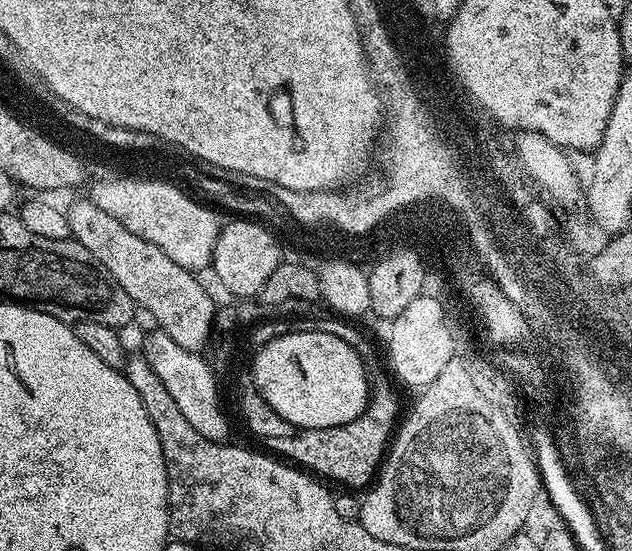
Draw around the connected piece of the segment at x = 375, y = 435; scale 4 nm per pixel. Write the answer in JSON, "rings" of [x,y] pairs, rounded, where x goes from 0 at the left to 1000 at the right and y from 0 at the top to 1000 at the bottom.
{"rings":[[[608,697],[603,704],[590,702],[574,751],[560,759],[560,766],[547,766],[541,773],[527,777],[468,780],[460,791],[429,799],[427,813],[451,837],[514,873],[533,871],[538,878],[552,878],[557,886],[574,887],[590,877],[592,866],[600,858],[611,833],[623,779],[630,770],[630,757],[634,753],[631,748],[633,719],[617,699]]]}

